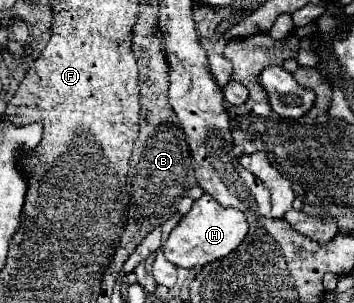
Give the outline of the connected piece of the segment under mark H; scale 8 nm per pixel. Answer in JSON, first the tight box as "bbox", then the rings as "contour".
{"bbox":[163,193,249,269],"contour":[[[205,193],[193,203],[189,213],[185,213],[177,223],[177,227],[171,231],[169,239],[163,245],[165,257],[177,267],[185,267],[185,269],[203,267],[215,259],[229,255],[243,241],[243,237],[247,235],[247,229],[249,229],[249,223],[241,211],[231,207],[225,209]]]}

